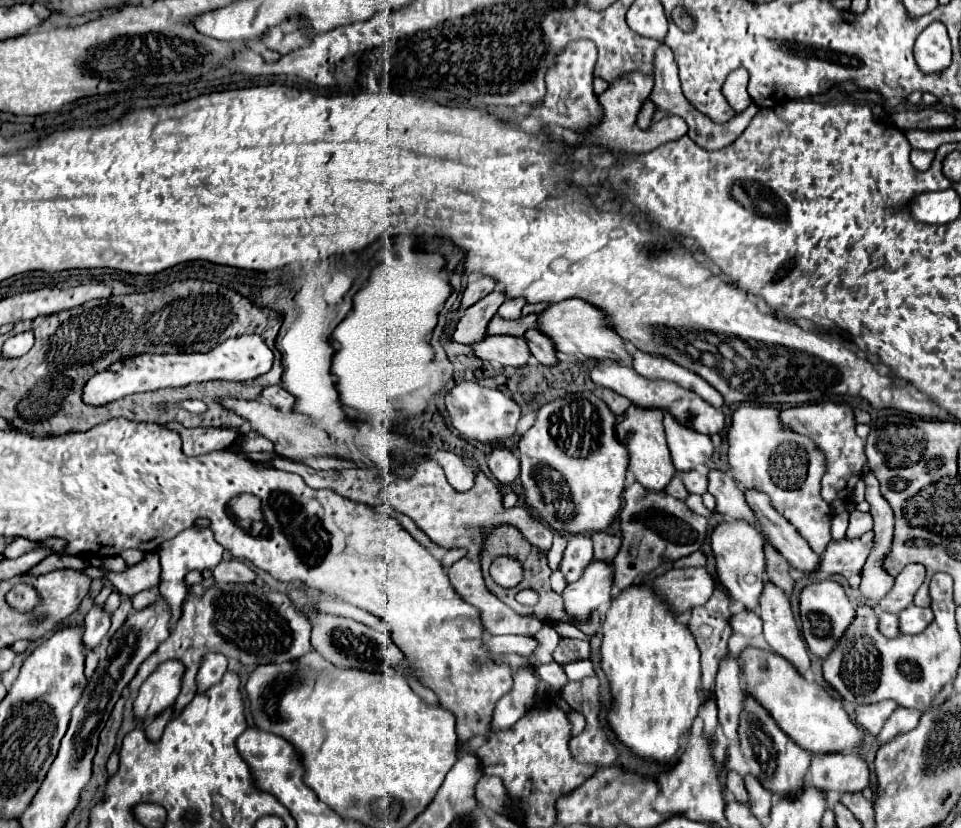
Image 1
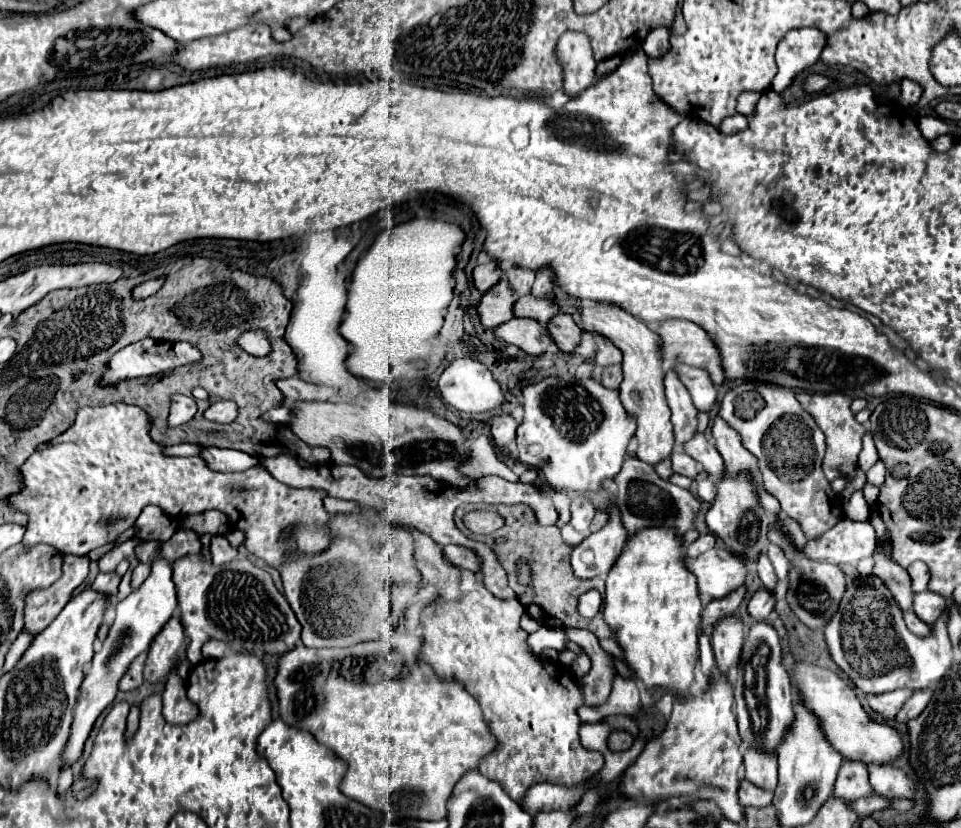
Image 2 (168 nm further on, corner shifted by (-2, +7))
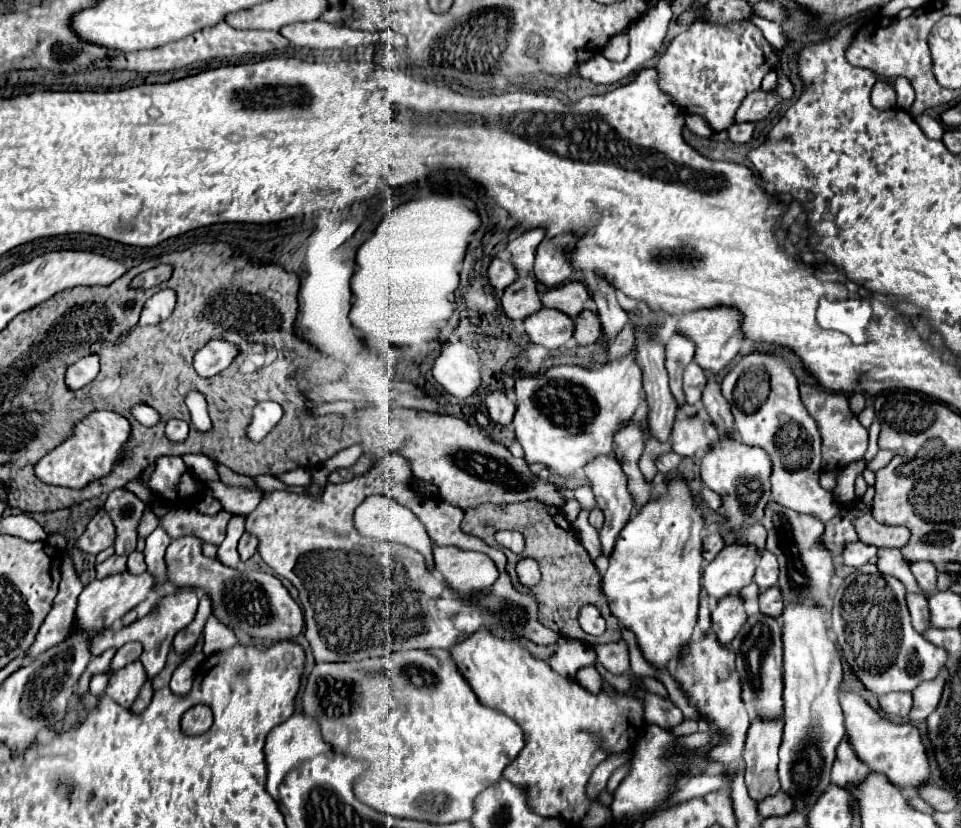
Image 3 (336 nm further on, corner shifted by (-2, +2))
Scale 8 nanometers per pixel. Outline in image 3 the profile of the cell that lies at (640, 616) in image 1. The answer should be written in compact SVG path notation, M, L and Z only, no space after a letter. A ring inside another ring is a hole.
M675 477L667 485L667 497L659 497L647 503L637 515L625 525L619 541L609 557L609 569L603 575L603 593L609 601L611 613L619 619L619 625L633 631L637 645L655 669L667 669L673 659L679 659L693 639L697 625L697 607L701 591L701 541L703 541L703 519L691 501L691 493L683 479Z

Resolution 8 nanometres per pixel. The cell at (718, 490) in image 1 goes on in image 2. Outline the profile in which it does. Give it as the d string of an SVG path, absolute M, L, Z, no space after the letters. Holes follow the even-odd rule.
M697 432L691 440L687 440L687 444L683 444L683 450L693 460L697 460L709 472L709 476L713 476L717 480L723 476L723 472L725 472L723 458L719 456L715 444L711 440L707 440L701 432Z

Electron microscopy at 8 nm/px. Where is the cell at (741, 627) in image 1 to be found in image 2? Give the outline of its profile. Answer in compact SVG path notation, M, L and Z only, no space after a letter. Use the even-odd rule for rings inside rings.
M761 588L761 590L757 590L757 592L753 594L753 598L749 600L749 614L751 614L753 618L757 618L757 620L767 620L767 616L769 616L771 610L775 608L775 602L777 602L775 594L773 594L773 592L767 592L765 588Z

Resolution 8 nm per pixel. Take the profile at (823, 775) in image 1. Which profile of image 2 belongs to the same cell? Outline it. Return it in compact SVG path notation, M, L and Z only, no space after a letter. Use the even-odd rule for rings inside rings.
M869 766L869 782L875 794L885 798L913 798L915 782L895 766Z

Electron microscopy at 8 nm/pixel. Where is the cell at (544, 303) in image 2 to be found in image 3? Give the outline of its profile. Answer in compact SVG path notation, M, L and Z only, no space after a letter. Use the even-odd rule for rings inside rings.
M565 283L561 287L549 289L547 293L541 295L541 305L547 309L557 309L561 313L565 313L567 317L575 317L581 313L581 309L587 305L589 295L585 285L581 283Z

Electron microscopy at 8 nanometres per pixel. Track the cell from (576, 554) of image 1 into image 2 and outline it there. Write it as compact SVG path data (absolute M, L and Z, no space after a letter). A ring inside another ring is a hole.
M581 494L577 498L573 498L571 502L571 524L575 530L583 532L583 536L589 536L589 524L595 516L595 506L593 502L589 500L589 496Z

